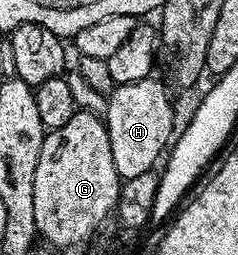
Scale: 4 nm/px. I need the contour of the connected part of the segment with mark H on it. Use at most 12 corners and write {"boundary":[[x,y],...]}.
{"boundary":[[114,85],[103,120],[122,181],[152,171],[174,135],[167,90]]}

